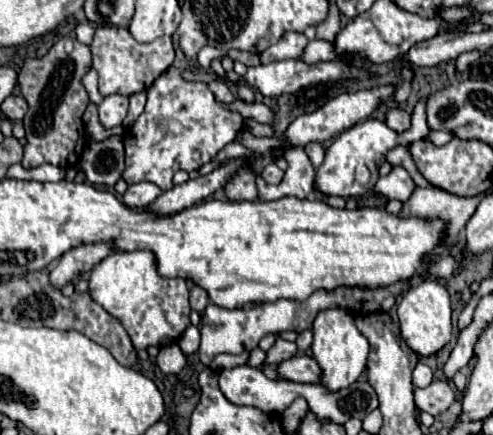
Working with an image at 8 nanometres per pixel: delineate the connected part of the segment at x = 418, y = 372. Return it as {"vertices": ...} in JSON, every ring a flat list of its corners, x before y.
{"vertices":[[419,362,419,364,415,366,415,370,413,370,413,386,415,386,415,388,425,388,425,386,431,384,431,380,433,380,431,368,429,368,427,364]]}

